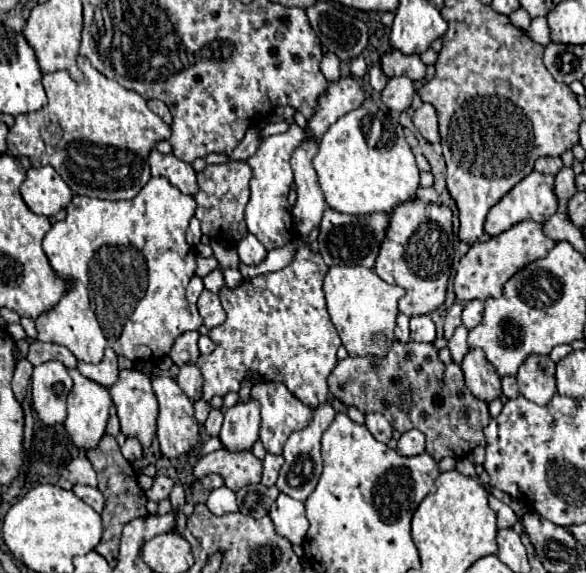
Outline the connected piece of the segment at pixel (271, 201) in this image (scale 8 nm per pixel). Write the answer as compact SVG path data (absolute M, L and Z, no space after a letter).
M290 123L286 133L262 139L256 153L248 157L248 165L254 175L250 181L250 201L246 205L246 225L248 231L254 237L258 237L258 241L264 243L268 251L286 245L294 233L292 213L288 205L288 191L292 185L290 155L296 149L296 145L300 145L300 141L304 141L304 131L296 123Z

